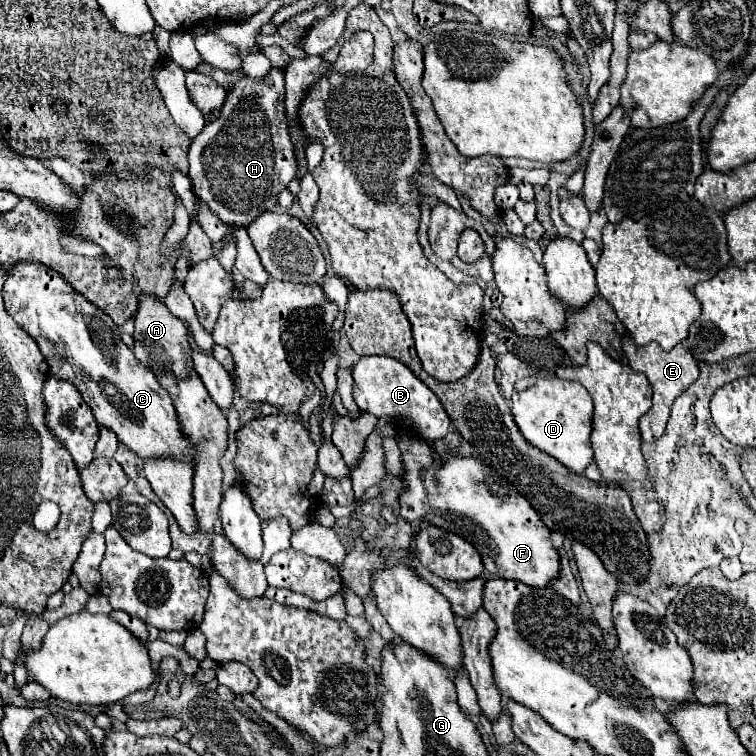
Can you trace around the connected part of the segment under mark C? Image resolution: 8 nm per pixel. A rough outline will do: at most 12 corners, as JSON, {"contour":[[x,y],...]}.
{"contour":[[42,262],[6,312],[50,376],[142,460],[192,462],[176,410],[118,326]]}

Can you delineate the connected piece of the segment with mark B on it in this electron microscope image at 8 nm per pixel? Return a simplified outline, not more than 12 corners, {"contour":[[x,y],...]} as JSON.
{"contour":[[362,356],[354,402],[424,440],[452,426],[402,362]]}

